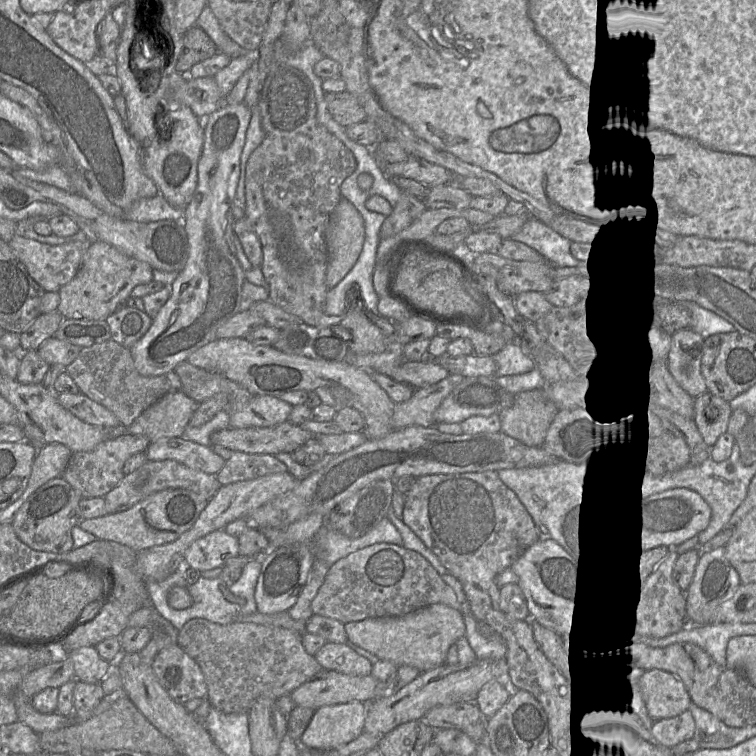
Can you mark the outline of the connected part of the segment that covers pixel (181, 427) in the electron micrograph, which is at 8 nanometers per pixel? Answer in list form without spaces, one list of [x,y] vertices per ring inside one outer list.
[[[181,389],[171,390],[144,410],[127,427],[127,432],[145,436],[151,442],[162,438],[181,437],[197,405]]]

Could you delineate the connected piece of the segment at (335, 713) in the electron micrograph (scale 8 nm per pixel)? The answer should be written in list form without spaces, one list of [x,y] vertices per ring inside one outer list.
[[[349,702],[315,710],[299,745],[317,750],[331,750],[355,740],[364,732],[367,704]]]

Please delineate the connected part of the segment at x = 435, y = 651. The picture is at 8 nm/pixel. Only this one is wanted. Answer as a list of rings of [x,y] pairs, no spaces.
[[[432,604],[403,616],[368,618],[344,624],[350,642],[369,651],[379,659],[391,661],[398,666],[407,665],[425,672],[446,663],[447,652],[460,638],[465,637],[465,616],[459,610],[444,604]]]

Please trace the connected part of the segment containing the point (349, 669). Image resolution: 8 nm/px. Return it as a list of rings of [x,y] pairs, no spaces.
[[[327,642],[314,658],[323,670],[353,676],[372,675],[373,664],[346,644]]]

